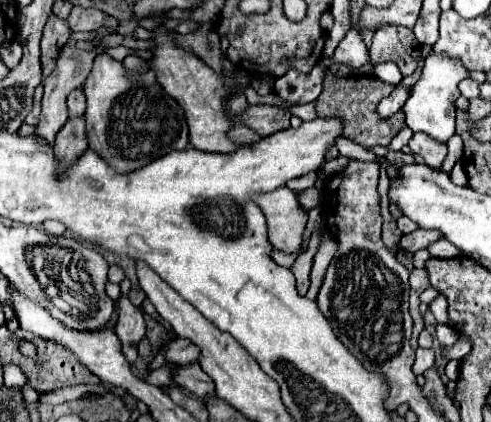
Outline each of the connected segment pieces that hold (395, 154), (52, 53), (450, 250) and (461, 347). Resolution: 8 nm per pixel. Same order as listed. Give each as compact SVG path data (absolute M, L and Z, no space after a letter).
M388 151L386 153L386 161L390 161L390 163L394 163L394 165L406 165L406 163L416 163L414 161L414 155L410 155L410 153L404 153L404 151Z
M56 15L48 17L48 23L46 23L44 35L42 35L42 43L40 43L40 49L42 49L42 57L40 57L40 61L42 61L42 77L48 77L54 71L60 49L68 43L70 33L72 31L68 27L68 21L58 19Z
M438 239L434 243L428 245L428 253L432 257L438 257L438 259L446 259L446 257L456 257L460 255L458 249L454 249L454 245L450 245L446 239Z
M458 337L458 341L452 347L444 347L442 355L446 361L452 361L452 359L460 361L468 351L470 351L470 341L466 341L464 337Z

